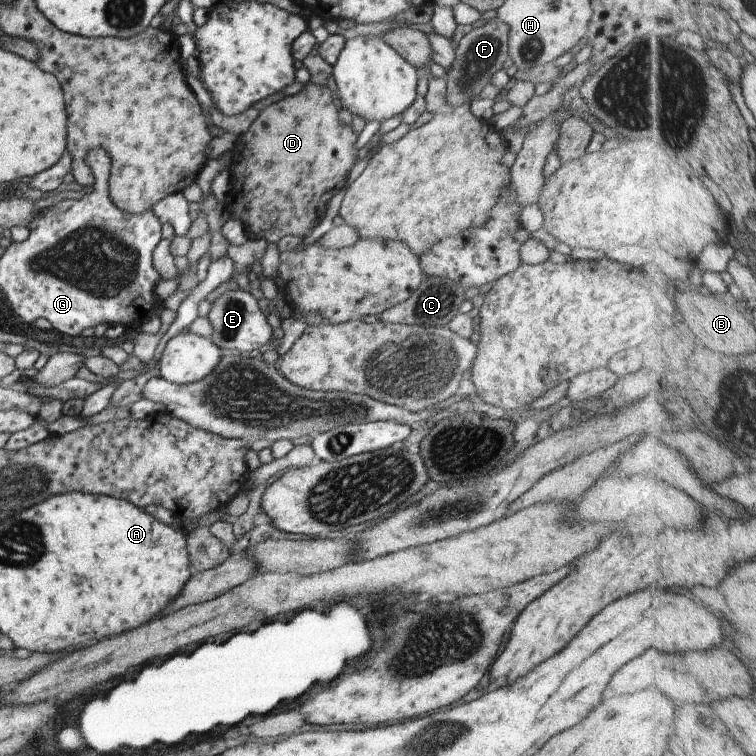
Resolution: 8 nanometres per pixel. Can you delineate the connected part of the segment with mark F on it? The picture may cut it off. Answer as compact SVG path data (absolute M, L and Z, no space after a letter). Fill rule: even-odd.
M487 20L485 25L467 32L455 45L449 68L441 77L446 84L445 102L449 106L469 105L477 98L490 76L501 70L501 64L508 57L508 30L504 22Z

